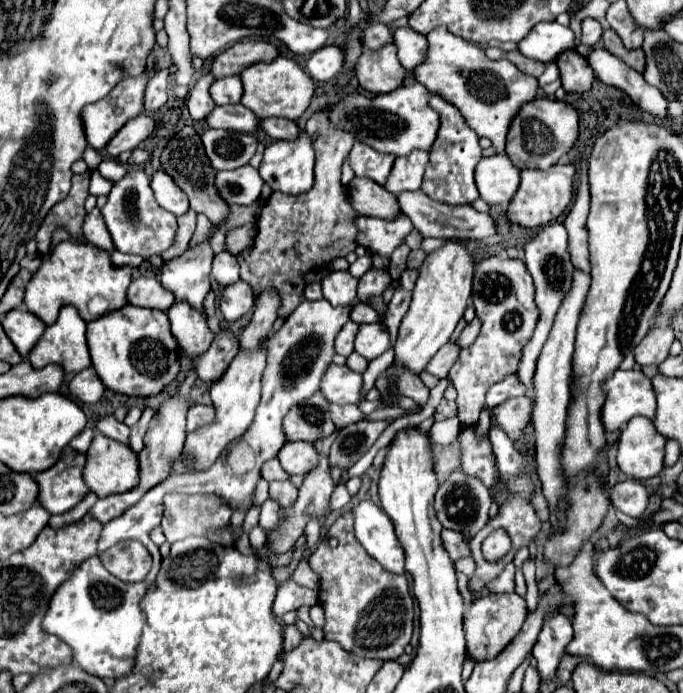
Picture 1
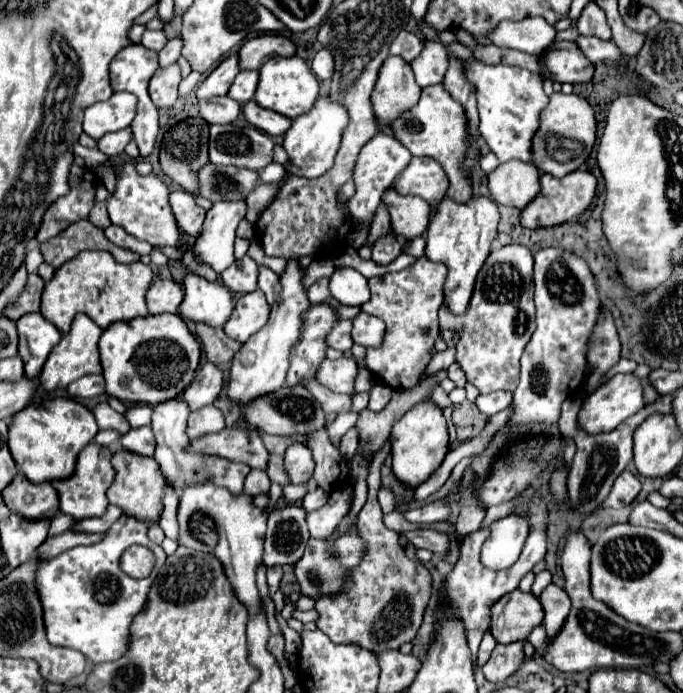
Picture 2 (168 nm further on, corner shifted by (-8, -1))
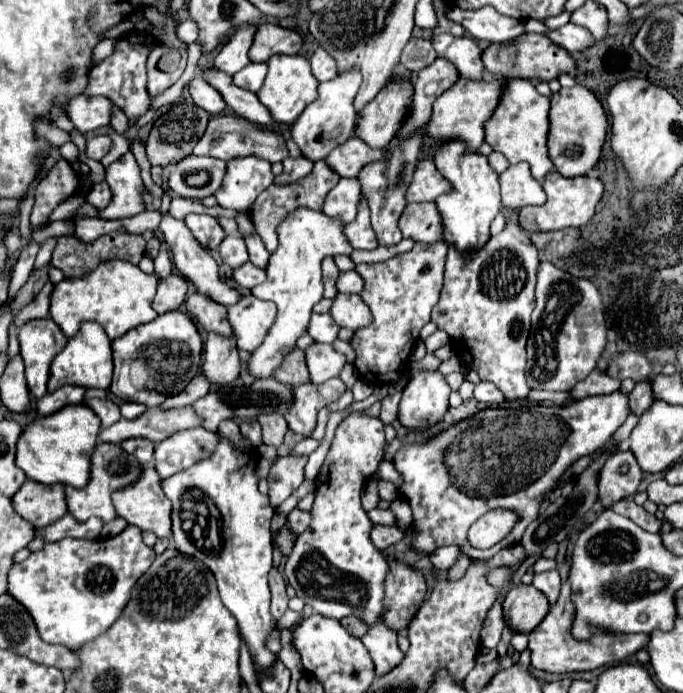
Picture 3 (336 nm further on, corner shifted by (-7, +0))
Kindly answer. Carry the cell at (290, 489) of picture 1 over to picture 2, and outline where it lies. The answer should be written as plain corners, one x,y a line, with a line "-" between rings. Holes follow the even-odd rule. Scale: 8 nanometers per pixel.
270,453
266,473
268,473
268,477
270,477
272,481
280,483
282,487
288,483
288,481
286,481
286,473
284,473
284,465
282,465
282,457
276,455
276,453

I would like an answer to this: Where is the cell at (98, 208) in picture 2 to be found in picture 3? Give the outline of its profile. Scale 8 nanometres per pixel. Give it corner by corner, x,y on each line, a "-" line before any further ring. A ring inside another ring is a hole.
105,182
93,186
93,188
89,190
89,194
87,194
87,202
89,202
95,210
99,210
99,212
101,212
101,208
107,208
107,204
111,202
111,190
109,190
109,186
107,186

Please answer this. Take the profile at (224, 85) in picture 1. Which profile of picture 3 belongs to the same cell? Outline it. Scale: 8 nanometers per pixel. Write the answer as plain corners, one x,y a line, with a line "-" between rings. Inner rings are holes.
247,64
247,68
239,70
235,76
233,76
233,84
243,88
243,90
249,90
249,92
257,92
261,86
263,86
263,80
265,80
265,74
267,74
267,64

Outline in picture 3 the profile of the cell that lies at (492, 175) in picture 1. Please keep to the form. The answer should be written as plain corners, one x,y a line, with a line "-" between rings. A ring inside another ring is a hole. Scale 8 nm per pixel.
515,164
509,166
501,176
501,202
507,208
519,210
529,204
543,204
545,202
545,192
541,184
531,176
529,164
-
513,200
513,204
511,204

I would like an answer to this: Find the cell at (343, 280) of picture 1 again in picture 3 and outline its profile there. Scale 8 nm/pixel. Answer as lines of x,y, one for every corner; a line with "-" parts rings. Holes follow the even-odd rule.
355,270
339,274
339,278
337,278
337,292
361,294
361,290
363,290
363,278

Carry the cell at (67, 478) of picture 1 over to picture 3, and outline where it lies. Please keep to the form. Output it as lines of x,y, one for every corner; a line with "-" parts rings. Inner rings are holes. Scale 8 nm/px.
99,442
95,446
95,452
91,454
91,480
89,480
89,484
85,488
65,486
69,514
73,514
79,522
85,522
91,516
97,516
103,522
113,520
115,518
115,508
111,504
111,492
135,482
139,478
141,470
143,470
143,464
139,460
135,460
135,456
123,452
123,448
119,444

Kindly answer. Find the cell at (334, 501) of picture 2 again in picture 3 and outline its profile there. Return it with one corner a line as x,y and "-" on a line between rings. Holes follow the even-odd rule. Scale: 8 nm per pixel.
295,508
293,512
289,512
287,522
289,522
289,526
291,526
293,532
301,534
307,528
307,524
311,524
311,512
305,512
305,510

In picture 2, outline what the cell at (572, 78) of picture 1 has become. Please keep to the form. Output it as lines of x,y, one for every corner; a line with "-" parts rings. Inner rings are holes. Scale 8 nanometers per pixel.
572,41
552,43
540,55
540,77
558,83
586,83
594,75
594,65
576,49

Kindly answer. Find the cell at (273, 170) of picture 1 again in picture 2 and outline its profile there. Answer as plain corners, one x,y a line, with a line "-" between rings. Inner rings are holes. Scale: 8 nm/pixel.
330,95
318,97
314,107
302,117
296,117
292,121
292,127
284,135
284,149
290,155
290,161
284,165
286,171
306,179
316,179
324,175
334,163
346,125
348,125
348,111
344,109
344,105
332,101

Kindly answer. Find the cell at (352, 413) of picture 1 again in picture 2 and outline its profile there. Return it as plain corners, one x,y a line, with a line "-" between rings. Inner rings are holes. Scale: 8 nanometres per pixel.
304,379
302,385
312,393
312,397
322,405
324,413
332,413
332,411
338,411
338,413
346,413
350,411
350,395
340,395
340,393
332,393
328,387
320,385
316,379

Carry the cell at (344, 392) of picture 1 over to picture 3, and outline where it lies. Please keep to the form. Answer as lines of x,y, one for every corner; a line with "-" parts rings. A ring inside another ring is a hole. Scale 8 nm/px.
313,344
305,350
305,358
313,384
323,384
339,376
345,366
345,356
335,352
329,344

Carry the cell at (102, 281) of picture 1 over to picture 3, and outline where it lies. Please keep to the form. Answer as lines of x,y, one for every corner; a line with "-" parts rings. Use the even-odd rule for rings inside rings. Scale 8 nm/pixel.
107,260
99,264
95,272
89,272
79,280
65,278
59,284
55,284
51,294
49,316
67,338
77,334
81,322
93,320
105,328
111,340
115,340
131,328
157,318
155,310
151,308
157,282
159,278
155,274
145,274
135,264
127,264
125,260

